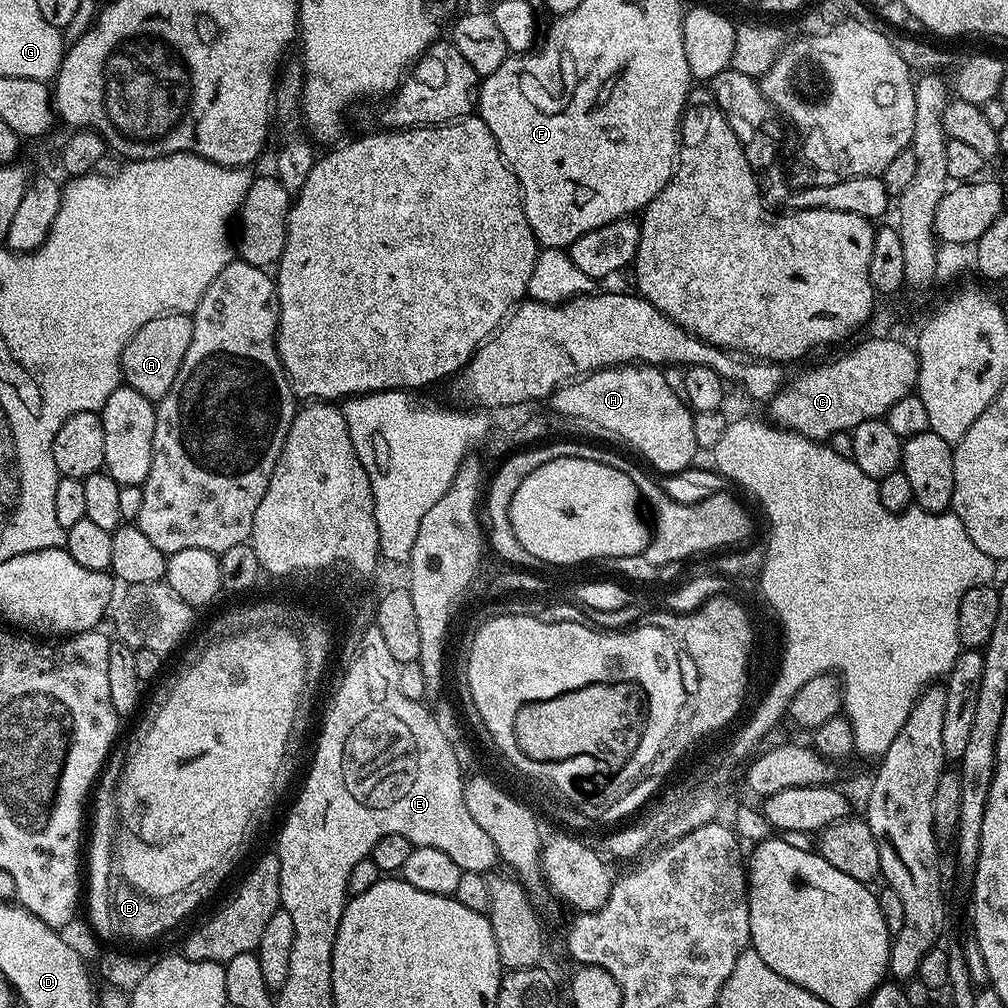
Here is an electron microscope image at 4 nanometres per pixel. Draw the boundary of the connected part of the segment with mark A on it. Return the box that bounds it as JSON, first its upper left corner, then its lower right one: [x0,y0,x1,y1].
[120,312,192,402]

